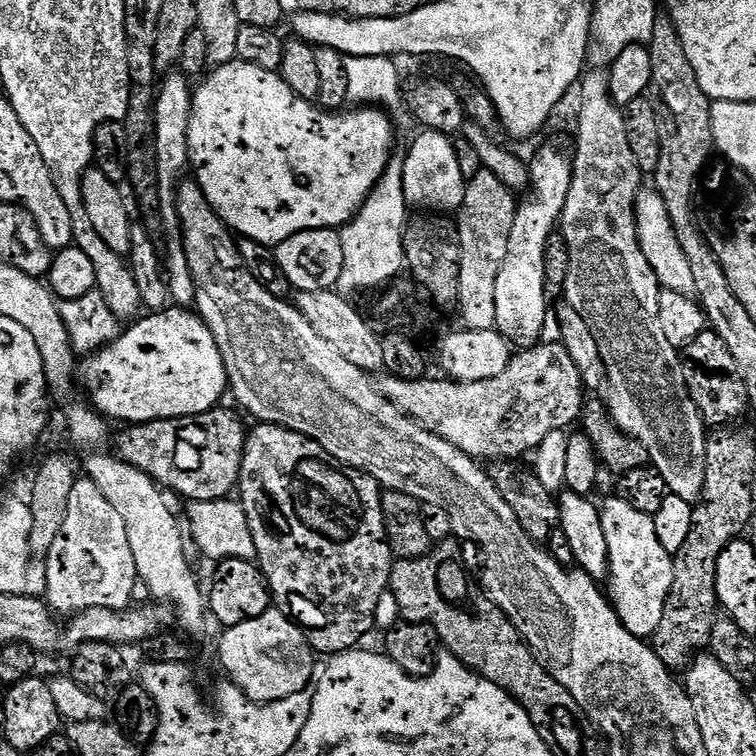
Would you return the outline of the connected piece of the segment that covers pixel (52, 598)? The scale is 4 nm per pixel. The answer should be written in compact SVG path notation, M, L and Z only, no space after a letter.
M87 478L77 479L74 491L70 493L70 506L66 510L66 522L54 546L46 554L44 564L46 574L46 603L53 613L68 612L79 614L91 608L119 608L121 610L133 603L132 591L138 588L138 577L134 566L134 554L130 554L130 538L126 538L126 522L122 522L118 510L102 498L102 490Z

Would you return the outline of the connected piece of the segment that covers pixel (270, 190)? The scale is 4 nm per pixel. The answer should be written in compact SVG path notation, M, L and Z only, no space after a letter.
M235 59L230 64L213 67L199 81L199 84L192 98L192 117L190 118L190 134L188 135L190 172L196 183L202 186L210 206L214 206L216 213L224 219L224 223L232 229L233 233L239 234L245 240L275 246L281 244L286 238L306 230L318 230L319 228L339 230L343 228L360 211L360 208L366 202L366 198L375 190L377 182L382 178L384 171L387 170L389 160L393 159L392 120L388 117L391 115L379 107L364 106L356 110L360 112L344 110L339 114L333 114L331 111L317 106L313 101L298 98L294 94L294 90L290 90L290 86L286 86L286 82L280 77L279 71L271 72L270 70L260 69L256 65L245 64L240 59Z

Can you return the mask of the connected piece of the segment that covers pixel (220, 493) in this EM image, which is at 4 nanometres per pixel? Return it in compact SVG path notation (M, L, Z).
M217 406L197 416L128 424L116 440L115 451L121 460L142 470L161 488L185 496L185 501L231 497L240 482L246 427L230 409L224 407Z

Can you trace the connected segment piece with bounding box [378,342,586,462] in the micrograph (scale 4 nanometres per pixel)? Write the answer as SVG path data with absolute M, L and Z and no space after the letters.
M541 342L536 347L525 348L516 355L509 359L502 374L486 378L482 382L466 384L451 378L399 380L397 376L384 374L379 377L378 387L385 400L398 406L404 415L417 420L423 428L450 442L473 460L504 460L507 456L520 456L528 451L531 453L539 448L546 434L571 429L571 424L581 419L586 403L584 379L578 374L578 366L574 366L574 358L570 358L563 343Z

